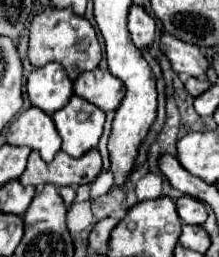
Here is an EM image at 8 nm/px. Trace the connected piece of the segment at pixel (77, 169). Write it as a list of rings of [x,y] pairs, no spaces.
[[[98,149],[88,151],[80,159],[74,159],[64,151],[58,151],[56,157],[49,163],[40,159],[36,151],[32,151],[28,157],[28,165],[20,175],[20,183],[32,185],[32,187],[46,183],[52,183],[58,187],[64,187],[64,185],[78,187],[84,183],[92,183],[98,177],[100,169],[102,169],[102,159]]]

